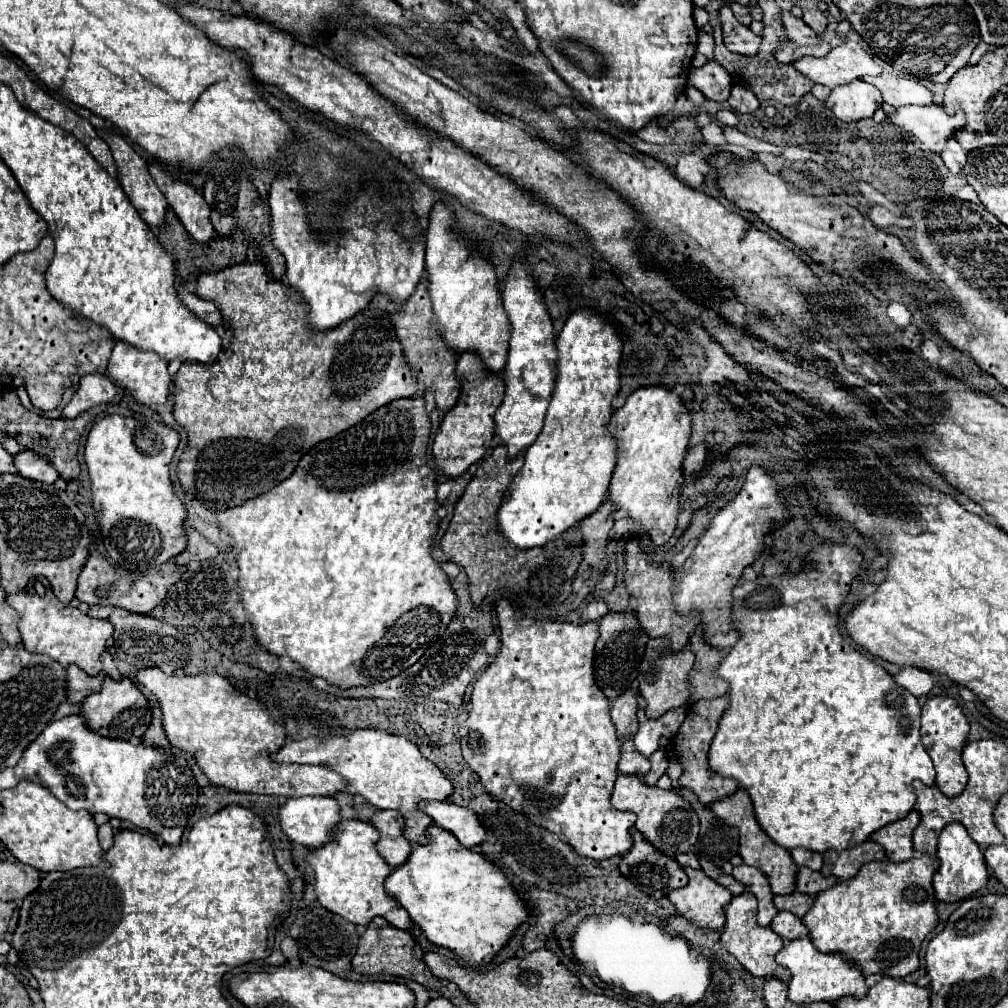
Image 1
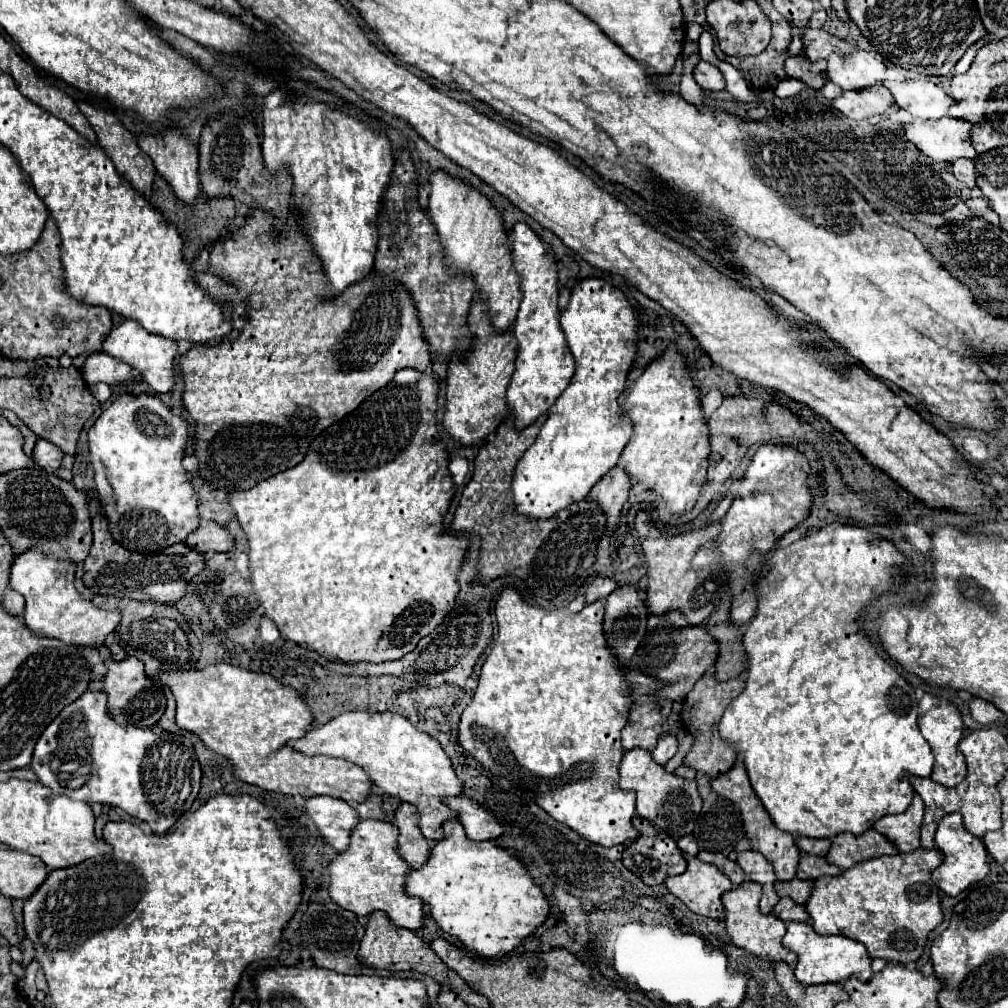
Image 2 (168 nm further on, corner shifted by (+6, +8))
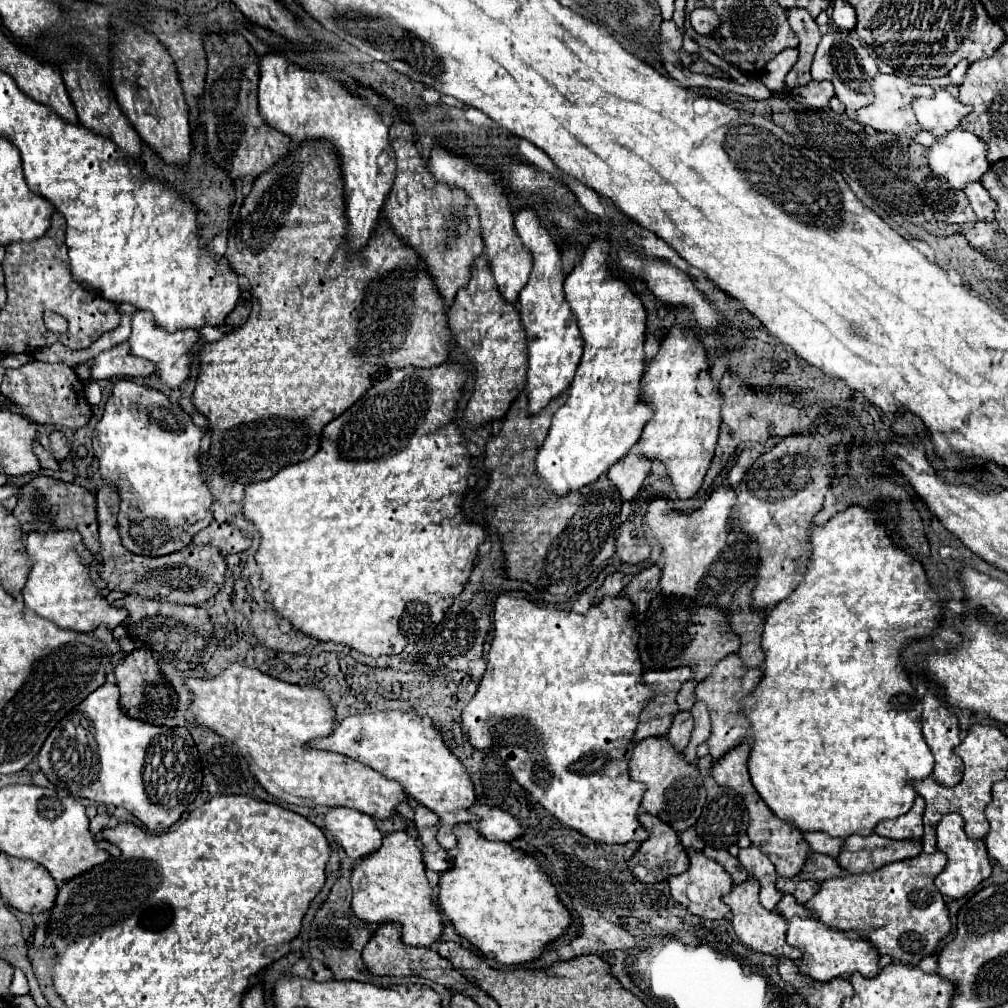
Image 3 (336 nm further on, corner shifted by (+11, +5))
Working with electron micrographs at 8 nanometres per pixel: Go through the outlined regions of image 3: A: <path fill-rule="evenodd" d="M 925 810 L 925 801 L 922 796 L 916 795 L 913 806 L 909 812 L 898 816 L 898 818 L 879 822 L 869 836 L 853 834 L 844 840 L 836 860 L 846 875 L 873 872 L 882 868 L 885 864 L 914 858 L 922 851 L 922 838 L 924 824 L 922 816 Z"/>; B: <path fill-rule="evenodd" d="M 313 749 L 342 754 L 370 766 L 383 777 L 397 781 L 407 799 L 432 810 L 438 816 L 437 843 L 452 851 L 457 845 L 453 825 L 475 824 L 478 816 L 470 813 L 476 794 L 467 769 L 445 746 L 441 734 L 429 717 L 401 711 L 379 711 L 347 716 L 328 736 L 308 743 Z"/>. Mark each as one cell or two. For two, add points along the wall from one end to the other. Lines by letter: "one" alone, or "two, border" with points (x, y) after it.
A: two, border (874, 831), (892, 839), (921, 841)
B: one

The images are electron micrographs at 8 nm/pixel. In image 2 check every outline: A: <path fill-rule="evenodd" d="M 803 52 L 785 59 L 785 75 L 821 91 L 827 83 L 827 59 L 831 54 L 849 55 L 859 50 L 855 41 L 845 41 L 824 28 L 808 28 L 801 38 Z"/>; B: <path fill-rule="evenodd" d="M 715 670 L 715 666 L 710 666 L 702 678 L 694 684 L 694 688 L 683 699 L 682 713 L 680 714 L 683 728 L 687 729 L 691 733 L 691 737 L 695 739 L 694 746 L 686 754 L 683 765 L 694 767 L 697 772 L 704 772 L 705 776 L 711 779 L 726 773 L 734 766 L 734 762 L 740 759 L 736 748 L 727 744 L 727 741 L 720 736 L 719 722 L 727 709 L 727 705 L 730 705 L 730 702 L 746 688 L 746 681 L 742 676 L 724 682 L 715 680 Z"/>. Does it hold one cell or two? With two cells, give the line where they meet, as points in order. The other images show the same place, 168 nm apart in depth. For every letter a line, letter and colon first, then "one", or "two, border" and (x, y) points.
A: two, border (801, 53), (813, 61), (818, 59), (826, 60)
B: one

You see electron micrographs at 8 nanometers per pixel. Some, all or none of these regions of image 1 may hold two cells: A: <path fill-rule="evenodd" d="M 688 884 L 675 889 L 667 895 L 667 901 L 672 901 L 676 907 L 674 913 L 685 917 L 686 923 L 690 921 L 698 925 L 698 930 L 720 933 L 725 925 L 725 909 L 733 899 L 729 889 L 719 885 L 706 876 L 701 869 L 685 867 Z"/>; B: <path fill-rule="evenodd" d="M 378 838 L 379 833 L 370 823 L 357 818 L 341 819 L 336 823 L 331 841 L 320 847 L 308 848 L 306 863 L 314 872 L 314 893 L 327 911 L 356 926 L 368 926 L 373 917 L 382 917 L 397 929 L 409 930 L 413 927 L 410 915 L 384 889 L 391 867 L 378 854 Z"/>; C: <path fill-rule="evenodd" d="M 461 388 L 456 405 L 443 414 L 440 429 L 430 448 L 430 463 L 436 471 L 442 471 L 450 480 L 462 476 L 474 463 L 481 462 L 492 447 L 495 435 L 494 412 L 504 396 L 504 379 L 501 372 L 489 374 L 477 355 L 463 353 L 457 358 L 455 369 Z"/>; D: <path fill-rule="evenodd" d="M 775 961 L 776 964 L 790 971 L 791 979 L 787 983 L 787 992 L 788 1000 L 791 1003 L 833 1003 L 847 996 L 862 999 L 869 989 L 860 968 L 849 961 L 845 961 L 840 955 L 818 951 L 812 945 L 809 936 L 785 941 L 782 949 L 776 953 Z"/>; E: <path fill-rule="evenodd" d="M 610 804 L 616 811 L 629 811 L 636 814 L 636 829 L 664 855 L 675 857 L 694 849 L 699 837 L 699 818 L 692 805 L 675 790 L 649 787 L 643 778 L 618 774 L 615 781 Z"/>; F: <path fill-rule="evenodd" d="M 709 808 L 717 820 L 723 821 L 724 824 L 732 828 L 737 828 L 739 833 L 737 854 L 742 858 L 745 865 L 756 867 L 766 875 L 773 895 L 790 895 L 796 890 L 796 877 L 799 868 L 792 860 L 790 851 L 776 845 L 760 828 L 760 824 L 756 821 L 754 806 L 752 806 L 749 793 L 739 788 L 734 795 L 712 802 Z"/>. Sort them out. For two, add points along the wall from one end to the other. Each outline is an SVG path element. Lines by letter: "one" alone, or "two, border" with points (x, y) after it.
A: one
B: one
C: one
D: one
E: one
F: one

